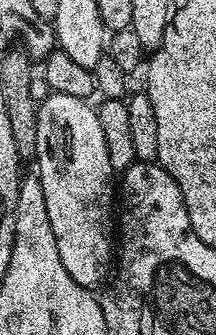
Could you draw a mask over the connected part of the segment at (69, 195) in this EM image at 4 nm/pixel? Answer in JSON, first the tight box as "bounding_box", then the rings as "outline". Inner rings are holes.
{"bounding_box":[34,92,114,287],"outline":[[[49,92],[48,96],[39,102],[37,108],[37,153],[34,161],[36,165],[40,164],[38,174],[42,185],[42,195],[46,199],[46,215],[50,215],[50,227],[54,227],[54,239],[58,247],[58,255],[62,255],[62,265],[70,271],[70,279],[74,279],[74,283],[96,287],[96,284],[104,276],[106,276],[105,278],[109,276],[114,265],[114,213],[112,217],[112,201],[114,205],[114,181],[112,185],[112,178],[114,178],[114,172],[110,165],[110,153],[107,151],[107,141],[99,123],[99,115],[97,110],[88,104],[89,102],[85,98],[54,92]]]}

